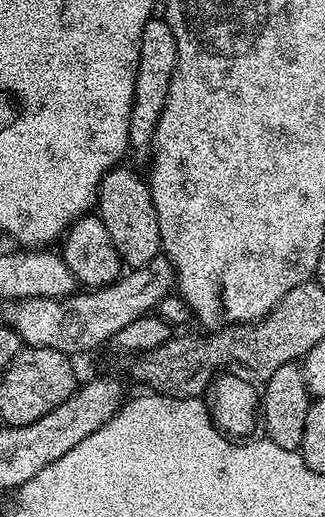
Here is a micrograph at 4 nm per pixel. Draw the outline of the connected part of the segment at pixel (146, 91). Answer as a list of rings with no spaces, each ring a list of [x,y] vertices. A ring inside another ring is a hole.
[[[153,17],[142,29],[140,38],[140,60],[128,126],[128,142],[133,152],[135,150],[147,152],[151,148],[160,114],[168,100],[168,90],[172,84],[174,72],[176,72],[176,38],[168,22],[163,18]]]

